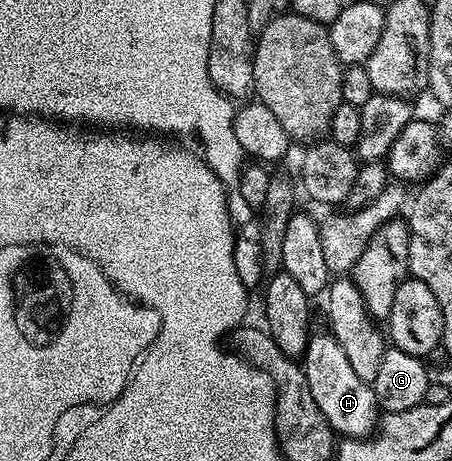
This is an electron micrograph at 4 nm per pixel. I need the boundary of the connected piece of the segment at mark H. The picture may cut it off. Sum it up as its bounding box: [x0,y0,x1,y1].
[300,331,378,437]

